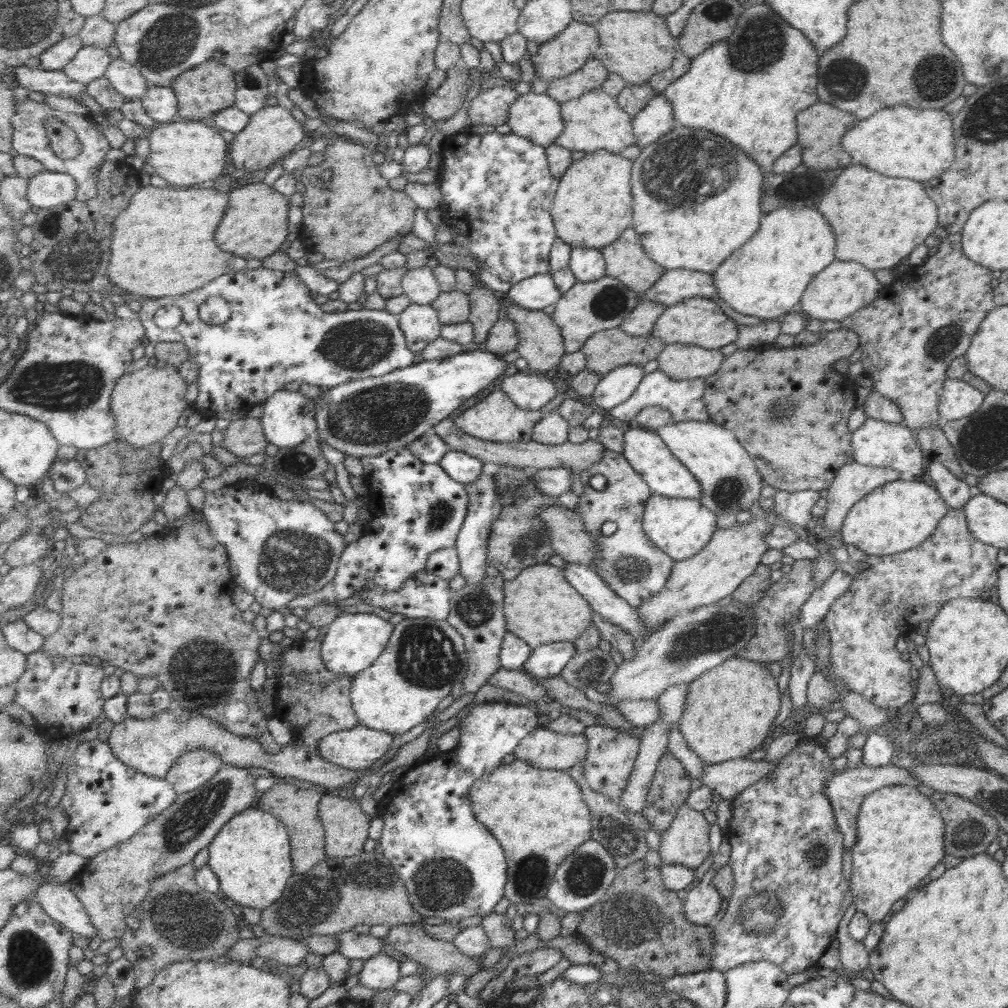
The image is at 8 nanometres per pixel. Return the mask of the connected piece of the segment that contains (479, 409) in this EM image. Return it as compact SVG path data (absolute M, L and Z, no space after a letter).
M501 389L491 392L455 421L464 432L492 442L532 442L535 440L536 425L547 416L544 412L525 410L510 394Z

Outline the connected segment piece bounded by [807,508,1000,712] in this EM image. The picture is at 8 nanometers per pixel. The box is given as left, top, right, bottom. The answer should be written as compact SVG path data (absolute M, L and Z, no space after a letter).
M950 508L922 544L904 552L869 555L859 577L853 577L848 590L836 599L825 618L830 636L829 664L837 680L842 682L829 682L829 676L815 670L808 682L810 706L827 711L828 704L840 698L843 690L838 688L843 687L890 712L913 700L915 686L910 684L910 666L900 664L896 650L898 636L923 621L932 621L944 603L952 599L988 595L999 579L999 551L972 536L962 509Z

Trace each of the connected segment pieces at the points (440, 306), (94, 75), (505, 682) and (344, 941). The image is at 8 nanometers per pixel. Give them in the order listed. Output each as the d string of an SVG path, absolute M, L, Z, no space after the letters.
M443 291L439 300L431 304L439 310L445 325L468 322L472 314L471 295L463 291Z
M85 46L77 57L64 69L65 73L84 84L90 84L107 76L108 69L115 59L110 52L100 46Z
M501 669L496 672L489 682L492 686L496 686L511 692L516 692L529 698L533 704L537 704L538 712L548 713L550 709L548 703L551 700L548 690L541 686L524 671L520 669Z
M354 930L337 935L339 938L339 952L348 958L368 960L380 953L392 952L389 945L384 945L384 938L364 935Z

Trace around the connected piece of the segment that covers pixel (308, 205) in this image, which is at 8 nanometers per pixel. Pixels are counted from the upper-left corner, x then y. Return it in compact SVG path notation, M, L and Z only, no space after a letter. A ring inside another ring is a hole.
M328 135L325 161L319 167L308 166L295 173L306 186L302 208L306 220L304 238L312 252L348 262L374 252L388 240L413 232L419 205L405 191L390 187L390 180L382 175L374 160L376 150L372 145ZM328 170L332 171L330 188L319 178Z

